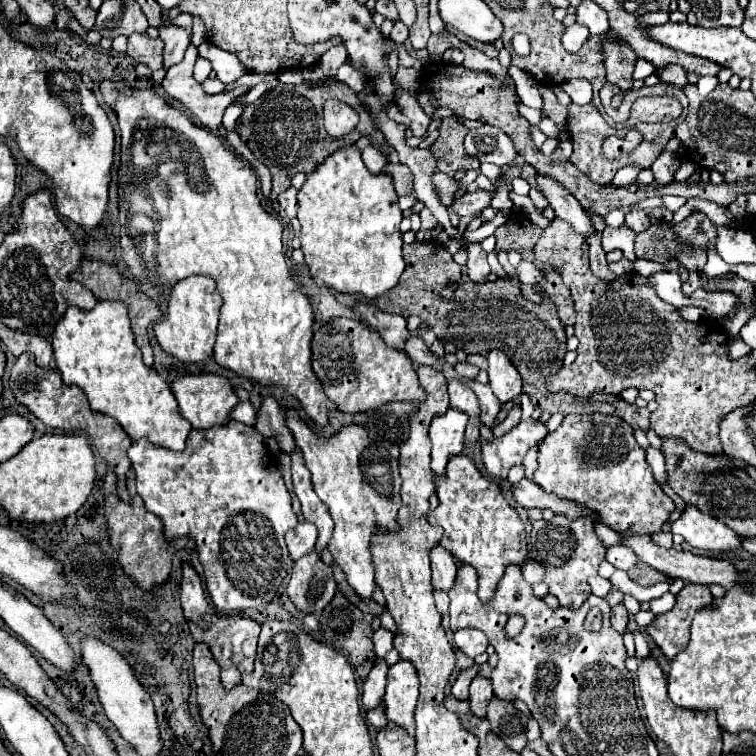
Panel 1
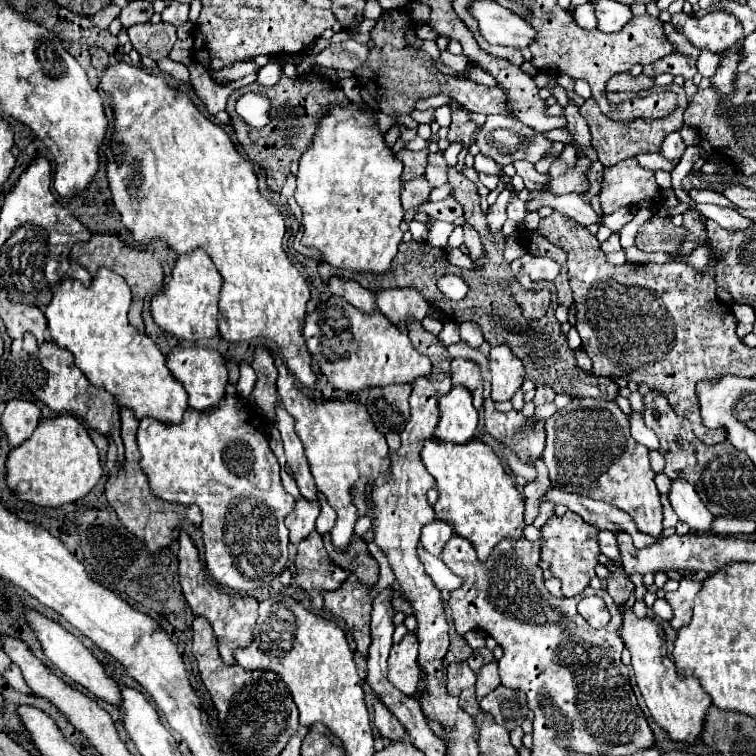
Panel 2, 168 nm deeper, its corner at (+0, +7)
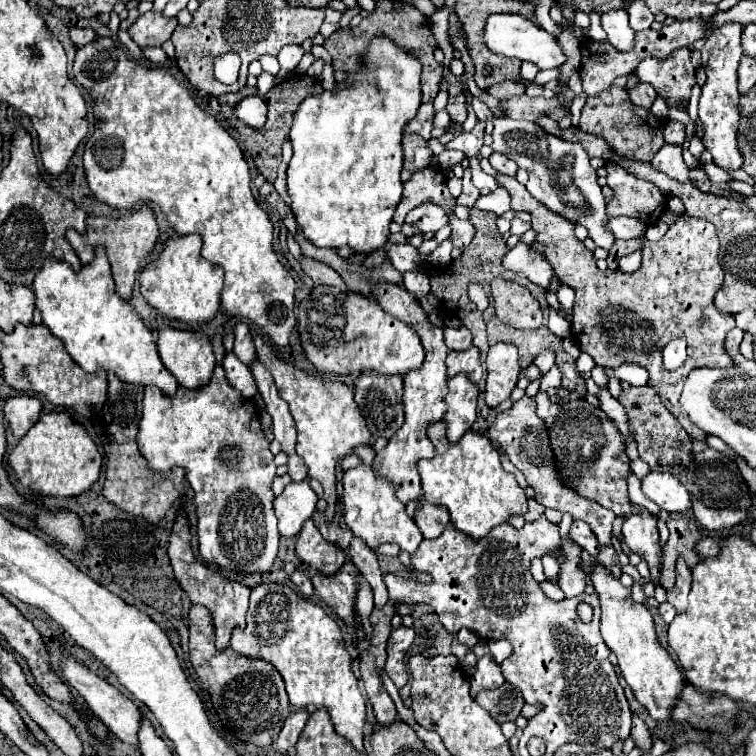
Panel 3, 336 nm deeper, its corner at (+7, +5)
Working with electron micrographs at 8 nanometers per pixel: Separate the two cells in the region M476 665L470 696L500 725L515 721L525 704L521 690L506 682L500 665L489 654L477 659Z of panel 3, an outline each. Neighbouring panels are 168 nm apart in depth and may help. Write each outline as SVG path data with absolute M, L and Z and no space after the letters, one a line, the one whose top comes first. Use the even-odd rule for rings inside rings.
M489 654L477 659L475 672L470 679L470 696L477 696L477 693L485 689L497 689L505 683L504 674L495 659Z
M506 681L497 689L485 689L478 692L474 699L500 725L515 721L525 704L521 690Z

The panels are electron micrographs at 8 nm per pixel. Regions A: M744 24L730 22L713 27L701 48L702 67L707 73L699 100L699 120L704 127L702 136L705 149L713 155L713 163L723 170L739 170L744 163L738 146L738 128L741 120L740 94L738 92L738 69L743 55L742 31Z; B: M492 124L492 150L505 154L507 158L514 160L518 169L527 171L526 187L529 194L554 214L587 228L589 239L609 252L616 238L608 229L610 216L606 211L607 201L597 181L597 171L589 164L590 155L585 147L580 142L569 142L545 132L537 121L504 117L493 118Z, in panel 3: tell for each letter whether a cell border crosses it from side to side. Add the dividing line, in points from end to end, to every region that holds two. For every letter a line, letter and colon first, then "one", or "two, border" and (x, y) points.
A: one
B: one

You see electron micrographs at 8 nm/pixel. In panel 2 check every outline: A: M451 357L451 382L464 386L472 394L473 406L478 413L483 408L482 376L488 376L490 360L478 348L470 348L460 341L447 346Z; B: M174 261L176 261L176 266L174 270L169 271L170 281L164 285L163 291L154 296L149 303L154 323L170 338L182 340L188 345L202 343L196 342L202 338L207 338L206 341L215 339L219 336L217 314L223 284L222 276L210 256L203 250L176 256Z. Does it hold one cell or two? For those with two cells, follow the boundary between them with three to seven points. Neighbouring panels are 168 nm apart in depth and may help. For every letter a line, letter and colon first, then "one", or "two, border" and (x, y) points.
A: two, border (451, 359), (460, 357), (471, 359), (478, 365), (482, 375)
B: one

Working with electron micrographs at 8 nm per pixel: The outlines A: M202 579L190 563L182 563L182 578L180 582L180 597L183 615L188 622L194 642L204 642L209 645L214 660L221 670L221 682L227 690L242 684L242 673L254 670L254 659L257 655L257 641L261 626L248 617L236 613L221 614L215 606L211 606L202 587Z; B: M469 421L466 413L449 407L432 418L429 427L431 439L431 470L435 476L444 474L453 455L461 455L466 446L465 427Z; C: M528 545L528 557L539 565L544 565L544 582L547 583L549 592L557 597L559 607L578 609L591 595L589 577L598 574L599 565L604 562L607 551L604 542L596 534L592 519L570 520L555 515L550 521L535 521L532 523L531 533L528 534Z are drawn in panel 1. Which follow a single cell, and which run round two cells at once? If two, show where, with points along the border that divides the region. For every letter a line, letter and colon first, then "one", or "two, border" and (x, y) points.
A: one
B: one
C: one

